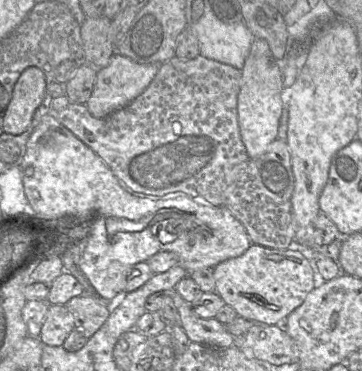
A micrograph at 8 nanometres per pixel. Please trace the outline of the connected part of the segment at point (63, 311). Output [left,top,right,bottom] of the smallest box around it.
[39,305,75,346]

